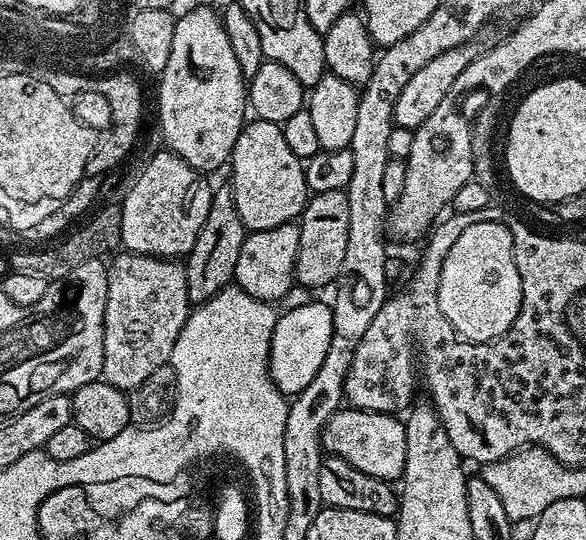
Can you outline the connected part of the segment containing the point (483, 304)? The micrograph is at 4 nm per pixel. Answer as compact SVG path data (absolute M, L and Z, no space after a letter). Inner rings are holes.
M496 221L468 225L450 246L442 264L438 286L442 314L468 342L492 342L512 327L521 310L521 300L521 277L508 226Z

